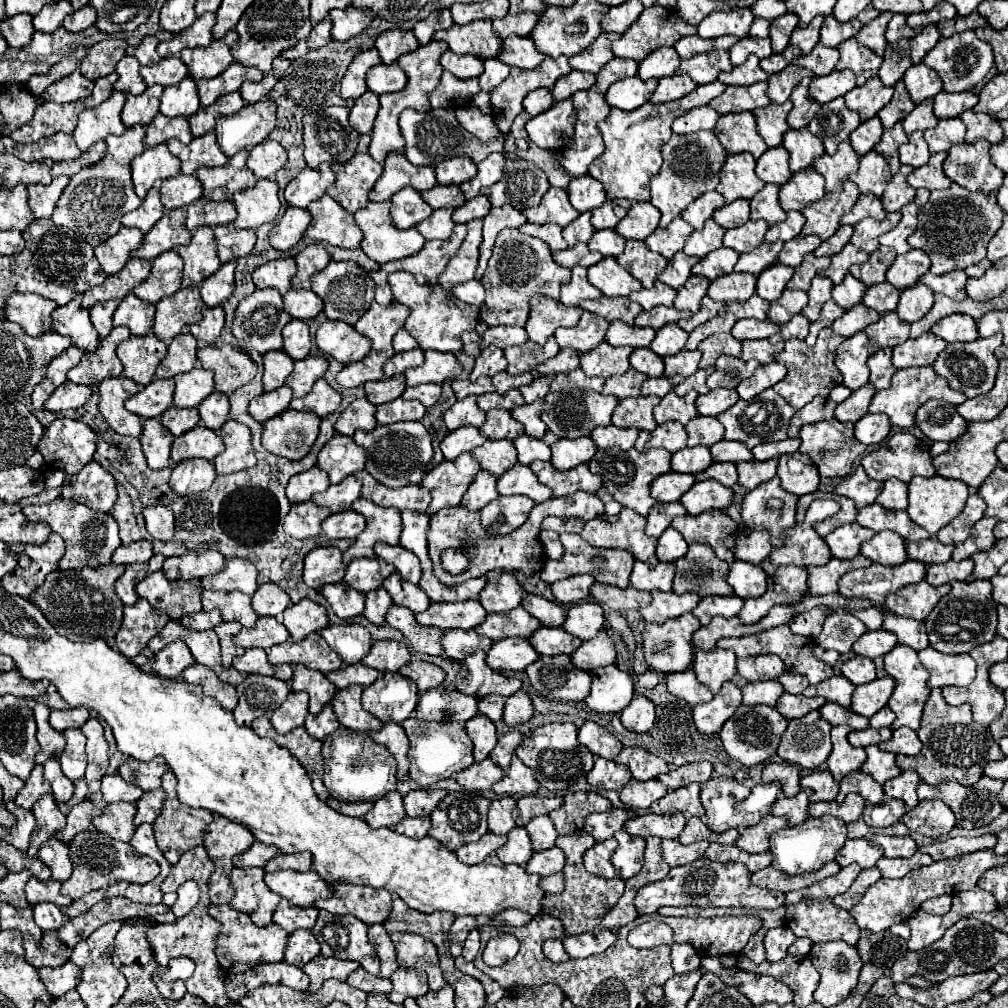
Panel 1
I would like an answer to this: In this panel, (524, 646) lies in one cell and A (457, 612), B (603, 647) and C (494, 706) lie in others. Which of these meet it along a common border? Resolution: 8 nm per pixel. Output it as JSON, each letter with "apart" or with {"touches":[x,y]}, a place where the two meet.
{"A":"apart","B":"apart","C":"apart"}

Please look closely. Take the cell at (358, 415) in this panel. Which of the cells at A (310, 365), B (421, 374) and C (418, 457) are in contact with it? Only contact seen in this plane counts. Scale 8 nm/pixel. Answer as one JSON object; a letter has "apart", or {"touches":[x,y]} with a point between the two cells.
{"A":"apart","B":"apart","C":{"touches":[365,430]}}

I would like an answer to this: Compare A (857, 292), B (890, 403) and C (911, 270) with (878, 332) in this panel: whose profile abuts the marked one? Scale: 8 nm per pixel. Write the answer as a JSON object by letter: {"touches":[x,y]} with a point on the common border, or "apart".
{"A":"apart","B":"apart","C":"apart"}

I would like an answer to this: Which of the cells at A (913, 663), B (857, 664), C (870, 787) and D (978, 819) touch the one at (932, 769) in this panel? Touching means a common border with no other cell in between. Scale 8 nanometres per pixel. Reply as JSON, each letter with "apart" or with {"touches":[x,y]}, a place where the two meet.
{"A":{"touches":[923,709]},"B":"apart","C":"apart","D":{"touches":[951,780]}}

